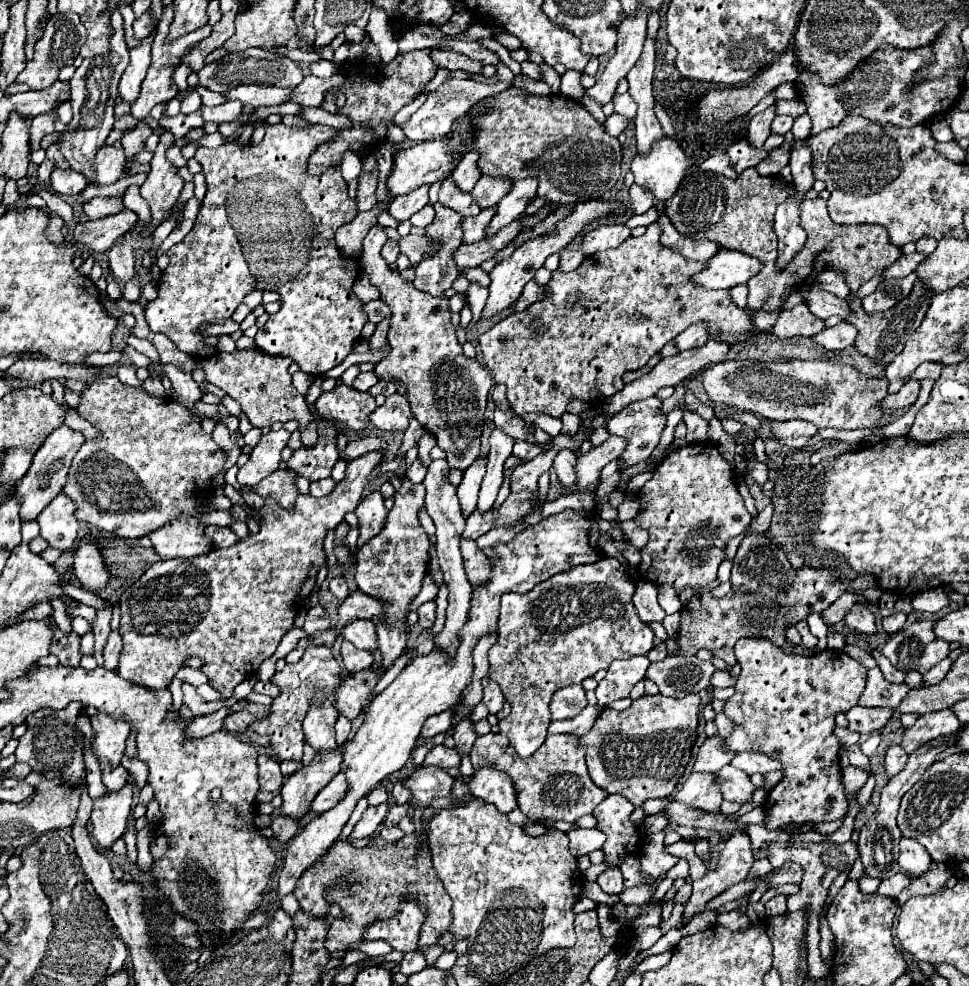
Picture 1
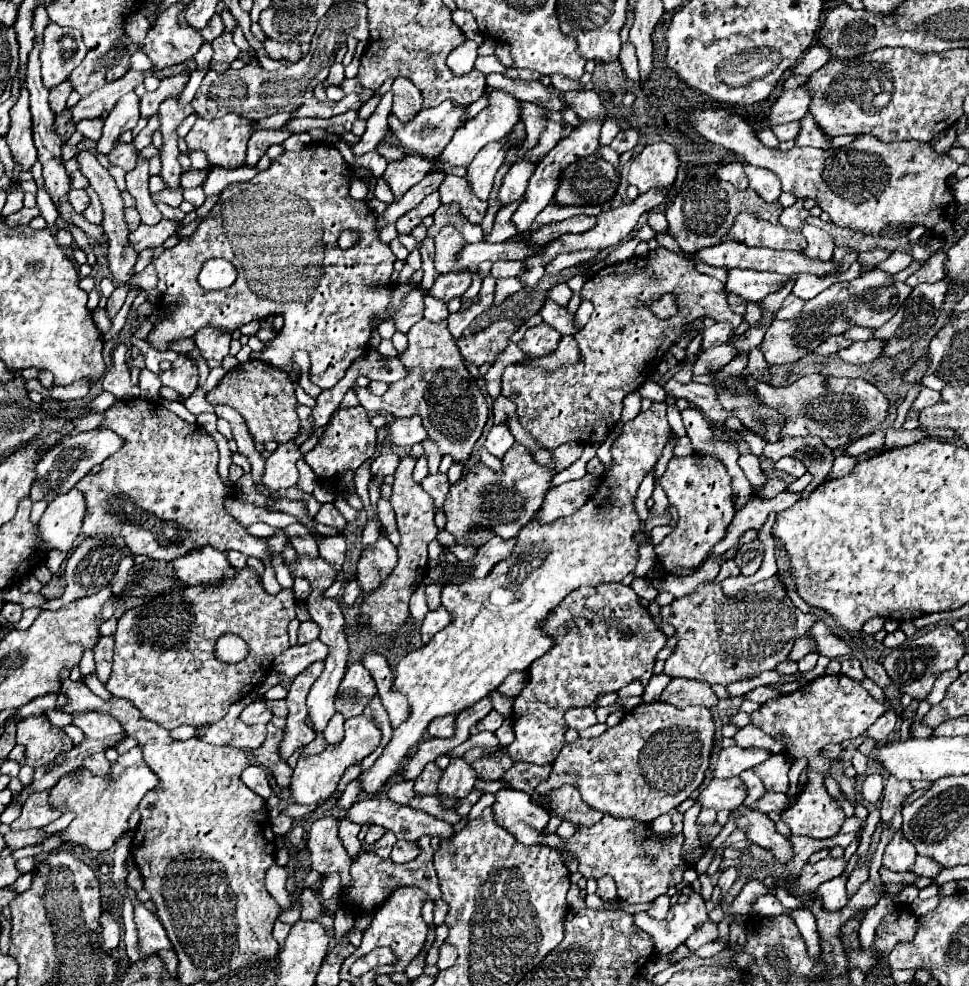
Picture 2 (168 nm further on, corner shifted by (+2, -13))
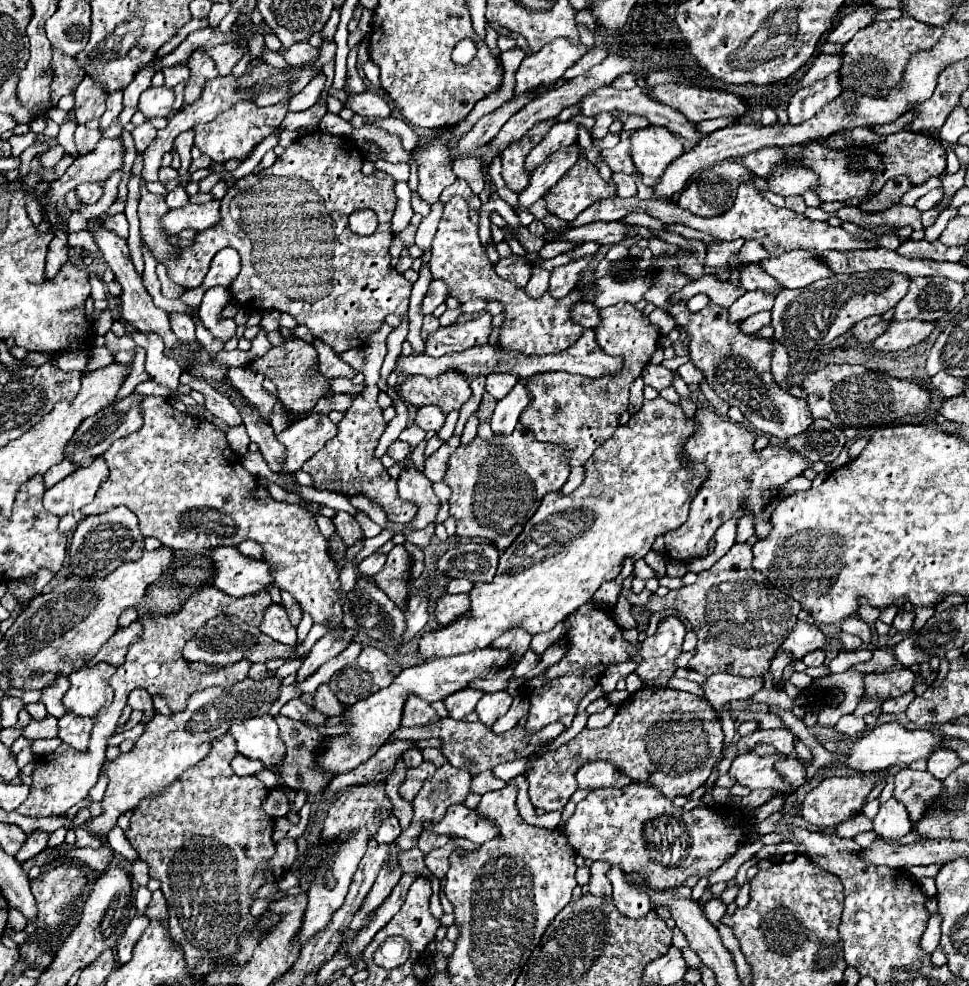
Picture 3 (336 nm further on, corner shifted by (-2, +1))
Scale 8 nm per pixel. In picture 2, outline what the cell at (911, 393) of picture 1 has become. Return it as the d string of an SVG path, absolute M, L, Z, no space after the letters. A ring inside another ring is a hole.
M922 388L920 394L918 394L918 398L912 404L912 410L924 410L924 408L936 404L938 400L940 400L940 392L930 390L930 388Z

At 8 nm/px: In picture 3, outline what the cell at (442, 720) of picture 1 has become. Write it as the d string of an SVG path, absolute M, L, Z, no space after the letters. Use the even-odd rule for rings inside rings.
M462 688L450 696L446 696L442 702L448 710L448 716L454 718L454 720L462 720L464 716L468 716L474 708L476 708L476 702L484 696L484 692L478 692L474 688Z

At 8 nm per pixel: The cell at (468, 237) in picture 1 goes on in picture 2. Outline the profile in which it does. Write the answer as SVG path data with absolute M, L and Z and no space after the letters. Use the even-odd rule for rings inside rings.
M522 198L516 200L514 204L504 204L500 208L500 212L496 214L496 220L494 220L494 228L486 236L488 242L506 242L506 240L510 240L510 238L514 238L518 234L518 230L514 228L514 224L510 224L510 220L512 220L512 214L516 212L516 208L518 208L520 202L522 202Z

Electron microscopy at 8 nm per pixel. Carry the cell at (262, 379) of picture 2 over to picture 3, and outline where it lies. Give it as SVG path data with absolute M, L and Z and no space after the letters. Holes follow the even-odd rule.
M284 340L282 346L270 348L264 356L260 356L258 360L252 362L252 370L258 374L264 374L266 378L270 378L276 384L278 390L278 400L282 400L284 410L290 416L306 416L314 410L316 402L328 392L328 380L322 374L312 374L310 372L310 364L318 362L316 350L312 344L304 342L304 340Z

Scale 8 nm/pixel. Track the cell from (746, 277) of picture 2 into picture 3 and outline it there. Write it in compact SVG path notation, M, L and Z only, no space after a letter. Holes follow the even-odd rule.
M790 250L782 256L760 260L758 266L774 276L784 288L804 288L820 278L832 276L830 268L826 268L818 256L806 254L804 250Z

